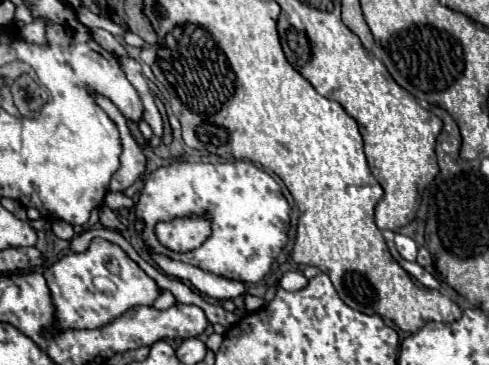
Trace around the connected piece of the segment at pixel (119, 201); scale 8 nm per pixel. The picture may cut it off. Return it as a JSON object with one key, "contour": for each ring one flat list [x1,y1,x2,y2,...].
{"contour":[[109,191,106,194,104,203,112,210,119,210,120,208,132,209,135,206,133,199,126,196,123,192]]}

